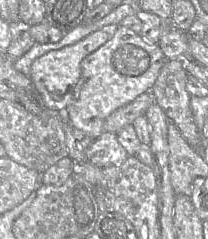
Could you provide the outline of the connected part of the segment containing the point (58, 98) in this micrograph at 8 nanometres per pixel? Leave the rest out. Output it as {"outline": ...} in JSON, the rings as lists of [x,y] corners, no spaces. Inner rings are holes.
{"outline":[[[108,25],[87,35],[82,40],[72,45],[67,45],[59,50],[49,51],[38,57],[31,65],[30,79],[39,91],[47,108],[64,112],[73,101],[74,88],[81,76],[82,60],[110,40],[118,25]]]}

